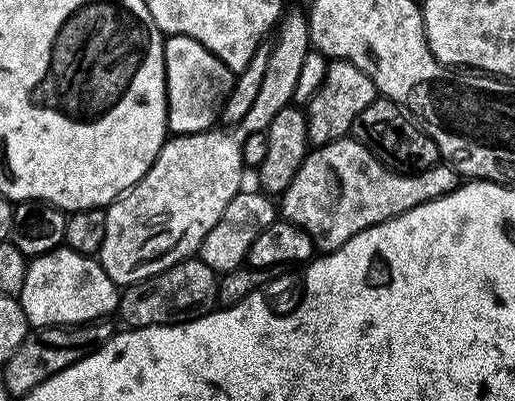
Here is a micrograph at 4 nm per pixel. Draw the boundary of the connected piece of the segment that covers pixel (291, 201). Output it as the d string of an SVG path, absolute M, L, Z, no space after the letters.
M350 137L316 148L305 158L303 169L299 169L295 181L291 181L280 200L279 211L288 222L302 227L313 238L314 248L318 252L328 253L347 245L351 237L363 233L368 227L386 223L388 219L406 215L417 207L447 197L462 186L462 183L462 176L448 165L438 165L418 175L400 175L398 171L385 167L365 146Z

